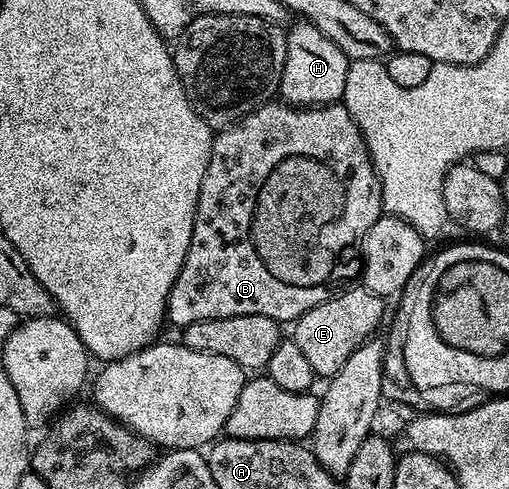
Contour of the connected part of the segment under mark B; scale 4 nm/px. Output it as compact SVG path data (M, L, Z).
M273 99L267 105L260 105L234 124L221 128L212 138L206 175L202 175L200 184L194 231L190 235L190 251L186 251L184 266L182 271L178 271L178 279L168 296L167 320L171 324L173 321L177 327L206 319L226 319L234 315L266 315L281 323L295 322L306 311L318 307L318 303L330 299L337 290L347 286L351 277L361 276L364 236L381 215L380 180L372 166L366 143L343 103L297 107Z

